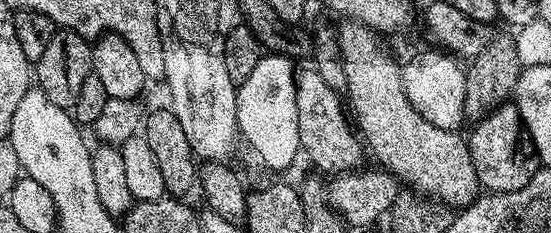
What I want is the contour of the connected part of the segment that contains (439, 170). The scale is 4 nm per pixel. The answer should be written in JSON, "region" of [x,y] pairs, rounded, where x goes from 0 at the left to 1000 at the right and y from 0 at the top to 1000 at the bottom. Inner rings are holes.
{"region":[[[641,86],[615,99],[610,133],[615,240],[630,330],[626,416],[648,571],[661,597],[670,657],[672,644],[679,657],[679,695],[710,738],[724,785],[750,807],[775,854],[793,854],[822,893],[851,884],[869,845],[871,803],[864,721],[857,721],[848,597],[840,579],[837,592],[831,558],[808,558],[791,549],[791,532],[777,532],[777,515],[748,464],[733,378],[730,283],[715,270],[713,240],[691,180],[695,167],[681,133]]]}

